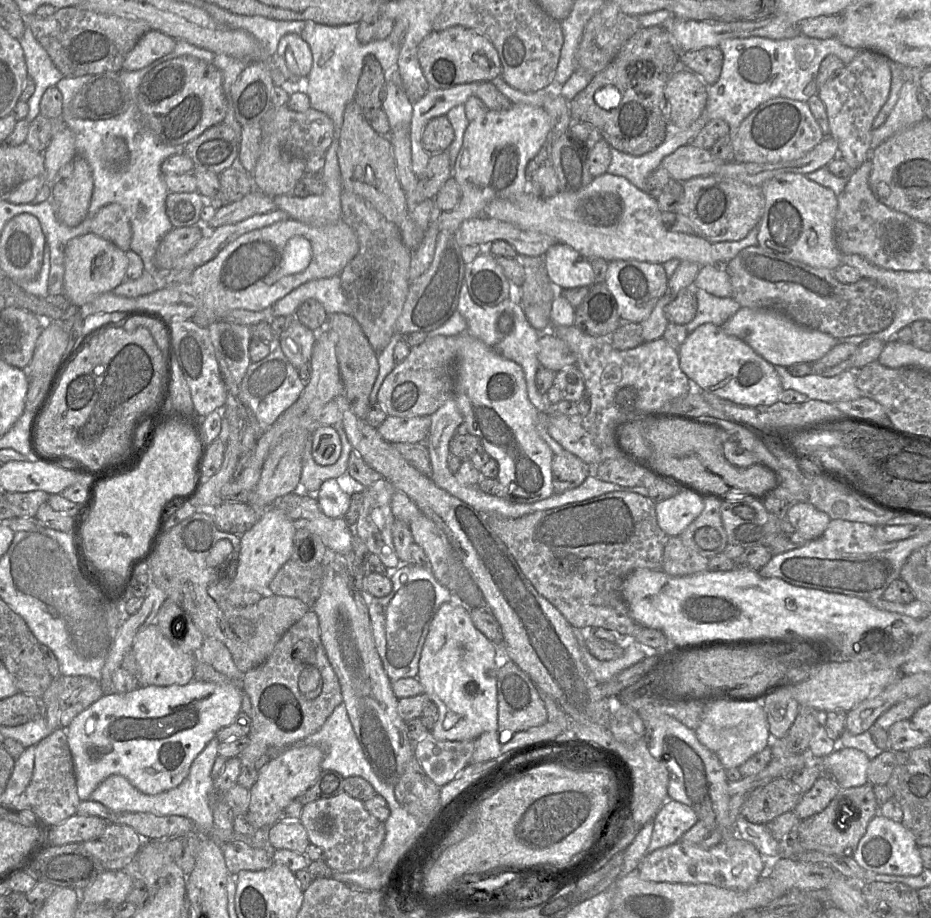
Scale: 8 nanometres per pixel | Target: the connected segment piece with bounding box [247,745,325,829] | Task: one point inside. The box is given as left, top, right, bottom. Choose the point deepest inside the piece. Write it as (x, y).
(288, 775)

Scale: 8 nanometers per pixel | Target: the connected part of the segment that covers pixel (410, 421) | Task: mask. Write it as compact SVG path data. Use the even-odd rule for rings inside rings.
M387 416L376 429L389 443L418 443L425 442L430 427L430 416Z

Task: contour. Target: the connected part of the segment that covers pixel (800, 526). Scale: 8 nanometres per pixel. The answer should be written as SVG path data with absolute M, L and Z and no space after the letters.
M805 502L791 503L786 519L808 541L819 538L831 522L828 514Z

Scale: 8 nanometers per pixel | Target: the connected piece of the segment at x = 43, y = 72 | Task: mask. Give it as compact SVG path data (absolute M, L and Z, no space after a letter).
M25 28L19 43L24 52L28 78L33 81L35 86L33 95L27 101L29 116L26 115L26 120L30 123L40 114L40 101L46 89L56 86L64 76L36 40L30 28Z

